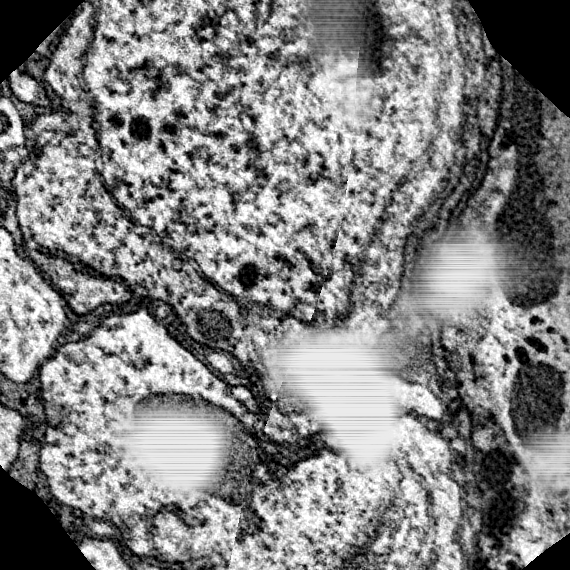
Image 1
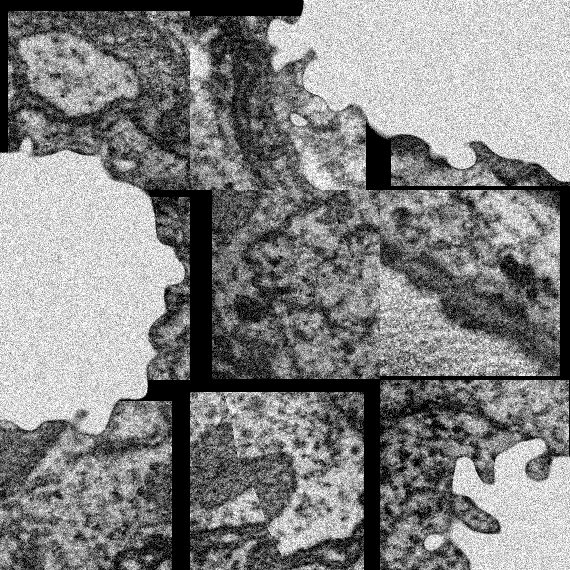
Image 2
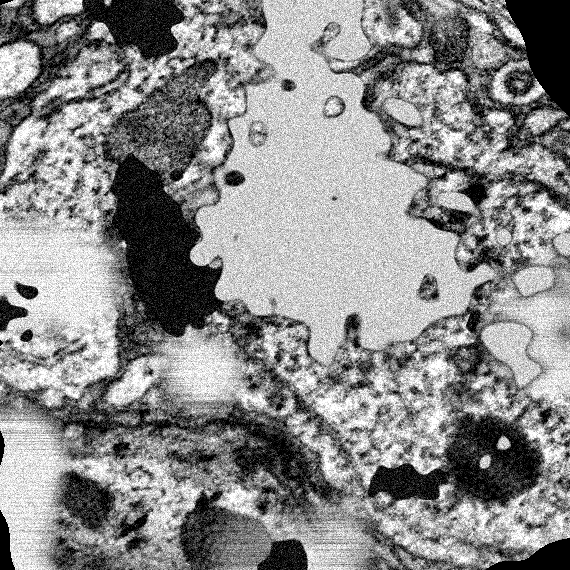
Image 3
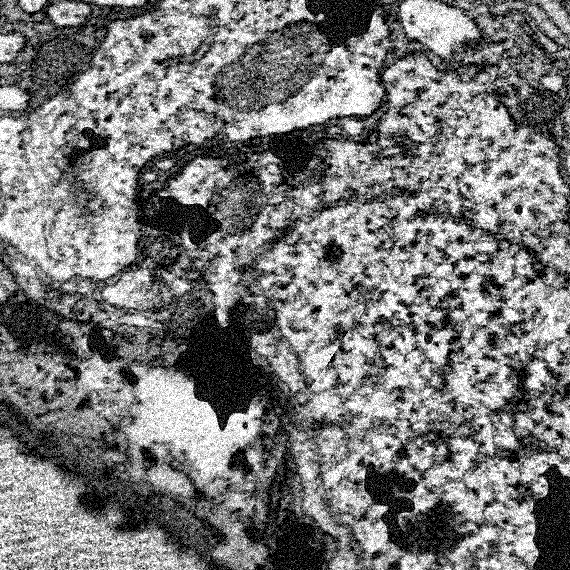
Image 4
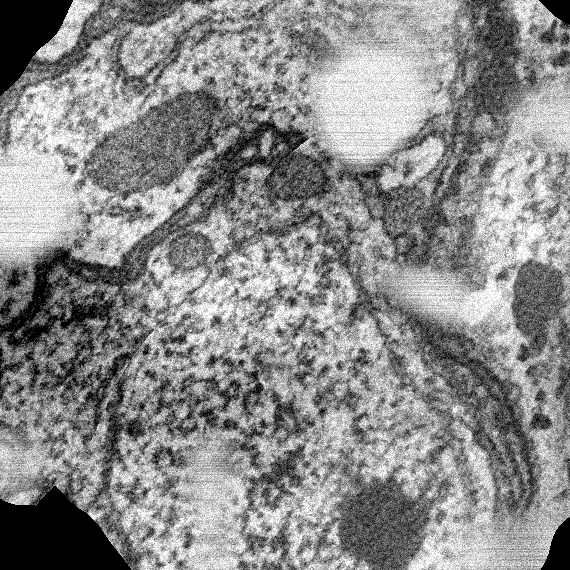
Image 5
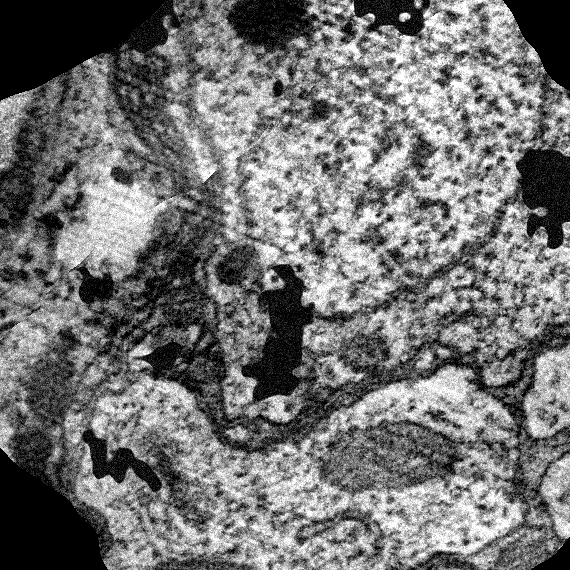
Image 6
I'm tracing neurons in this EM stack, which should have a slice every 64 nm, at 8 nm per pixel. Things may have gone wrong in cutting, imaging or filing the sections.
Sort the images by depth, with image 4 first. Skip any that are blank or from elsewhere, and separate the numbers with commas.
4, 6, 2, 5, 3, 1

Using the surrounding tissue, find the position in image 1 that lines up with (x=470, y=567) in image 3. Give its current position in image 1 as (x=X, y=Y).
(x=456, y=17)

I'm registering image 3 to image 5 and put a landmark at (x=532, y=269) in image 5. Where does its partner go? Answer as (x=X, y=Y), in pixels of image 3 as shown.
(x=200, y=522)

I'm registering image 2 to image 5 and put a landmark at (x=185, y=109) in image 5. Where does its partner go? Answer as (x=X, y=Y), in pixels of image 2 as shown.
(x=154, y=481)

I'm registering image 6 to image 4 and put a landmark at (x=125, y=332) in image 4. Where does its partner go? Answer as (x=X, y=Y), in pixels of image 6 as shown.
(x=126, y=325)

